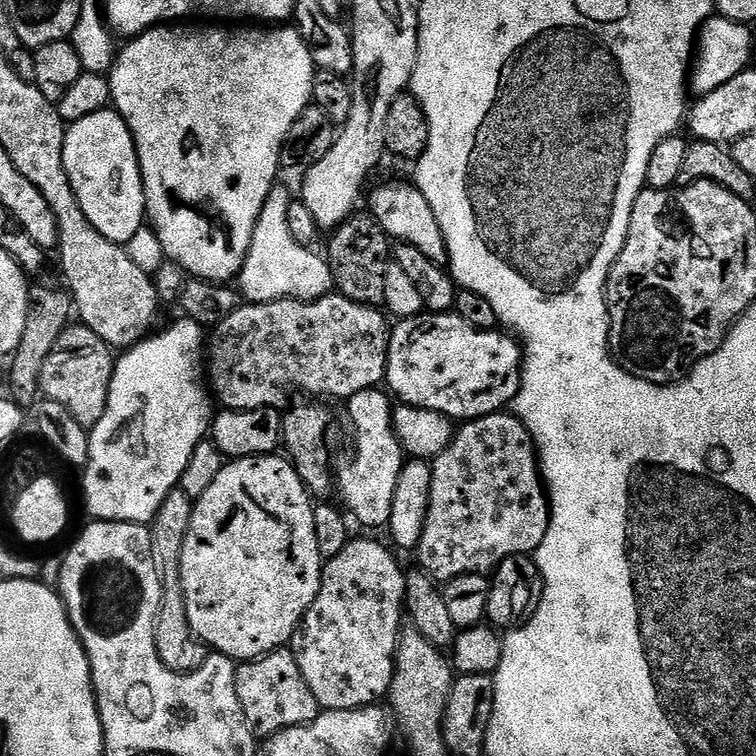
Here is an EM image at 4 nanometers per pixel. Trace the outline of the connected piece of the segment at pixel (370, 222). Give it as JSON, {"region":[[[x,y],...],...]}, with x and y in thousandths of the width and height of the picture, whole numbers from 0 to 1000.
{"region":[[[476,278],[454,291],[438,308],[431,343],[439,353],[439,373],[448,390],[463,394],[471,402],[507,403],[511,394],[511,357],[521,339],[521,323],[505,304],[505,299],[485,279]]]}

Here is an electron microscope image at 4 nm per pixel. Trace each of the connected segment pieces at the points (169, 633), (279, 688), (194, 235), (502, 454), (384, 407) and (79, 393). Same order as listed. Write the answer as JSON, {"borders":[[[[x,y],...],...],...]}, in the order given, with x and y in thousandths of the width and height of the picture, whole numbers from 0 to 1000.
{"borders":[[[[238,644],[228,648],[217,668],[209,675],[205,688],[200,690],[201,737],[212,753],[212,769],[217,776],[214,802],[206,824],[206,853],[214,876],[226,889],[255,889],[270,880],[278,862],[270,848],[254,840],[251,817],[246,812],[246,791],[241,780],[238,745],[241,743],[241,722],[246,717],[246,706],[251,701],[255,661]]],[[[381,854],[366,857],[343,873],[319,877],[312,885],[312,911],[328,959],[349,976],[358,976],[380,963],[409,958],[426,940],[421,923],[415,923],[405,897],[399,894],[390,861]]],[[[208,34],[196,42],[188,44],[187,48],[173,49],[168,54],[169,58],[157,65],[153,83],[146,91],[147,107],[147,136],[151,139],[152,147],[157,148],[163,159],[169,163],[172,177],[180,184],[180,202],[185,210],[185,229],[188,230],[188,241],[190,242],[190,261],[196,269],[196,279],[193,282],[194,290],[198,292],[198,300],[202,307],[209,310],[209,320],[214,320],[214,331],[218,340],[229,349],[237,349],[243,356],[245,361],[251,358],[251,352],[262,352],[265,361],[258,366],[261,370],[274,370],[276,373],[307,373],[316,366],[317,360],[323,354],[323,349],[328,344],[328,333],[333,329],[333,316],[339,308],[339,294],[344,290],[352,262],[360,254],[361,249],[366,247],[368,238],[365,231],[373,228],[373,202],[376,198],[376,184],[381,180],[384,167],[389,167],[392,157],[399,151],[399,146],[406,143],[409,138],[414,136],[413,120],[418,112],[419,89],[413,79],[410,66],[405,61],[405,56],[386,34],[317,34],[313,42],[306,42],[306,36],[302,34],[265,34],[270,37],[249,38],[249,34]]],[[[663,542],[651,550],[634,550],[631,556],[610,560],[602,567],[598,583],[585,595],[582,603],[570,610],[571,643],[569,646],[569,669],[561,705],[556,713],[553,734],[556,734],[554,750],[565,757],[578,770],[591,770],[615,762],[616,759],[646,759],[660,749],[669,738],[676,735],[696,735],[708,731],[712,722],[717,722],[717,712],[725,705],[725,692],[730,684],[730,673],[725,665],[725,652],[720,632],[714,627],[714,606],[709,601],[709,587],[704,583],[701,569],[689,558],[681,548],[673,548]]],[[[491,513],[464,525],[458,534],[466,566],[471,570],[471,599],[451,624],[448,620],[447,651],[450,646],[454,671],[463,679],[464,687],[487,698],[507,700],[516,690],[521,651],[526,648],[526,632],[537,612],[534,589],[524,577],[521,534],[517,532],[512,517]]],[[[91,431],[74,448],[66,474],[58,476],[53,517],[71,532],[82,532],[110,566],[120,569],[140,546],[142,526],[146,521],[148,492],[153,476],[149,462],[144,460],[124,437],[110,431]]]]}

